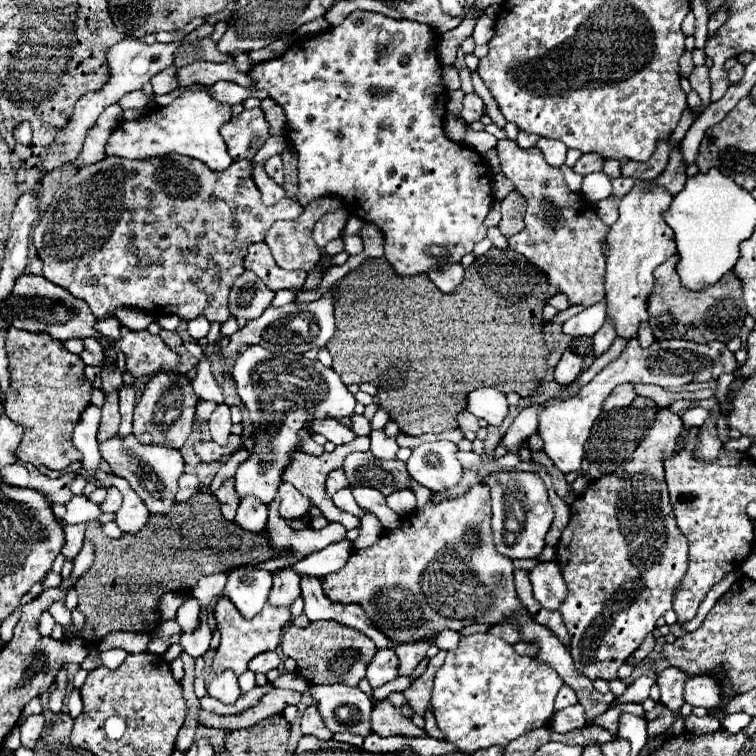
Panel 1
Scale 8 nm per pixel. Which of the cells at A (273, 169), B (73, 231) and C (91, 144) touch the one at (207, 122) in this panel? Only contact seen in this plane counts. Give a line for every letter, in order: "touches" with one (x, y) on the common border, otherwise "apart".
A: apart
B: touches (169, 156)
C: touches (109, 136)

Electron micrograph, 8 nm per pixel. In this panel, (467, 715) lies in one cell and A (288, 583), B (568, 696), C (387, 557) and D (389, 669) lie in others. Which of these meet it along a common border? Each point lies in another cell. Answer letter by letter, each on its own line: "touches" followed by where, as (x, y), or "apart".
A: apart
B: touches (555, 697)
C: touches (551, 667)
D: apart

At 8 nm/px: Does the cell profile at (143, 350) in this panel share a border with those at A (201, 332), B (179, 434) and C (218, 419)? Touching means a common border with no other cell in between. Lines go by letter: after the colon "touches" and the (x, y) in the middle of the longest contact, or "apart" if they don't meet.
A: apart
B: touches (162, 371)
C: apart

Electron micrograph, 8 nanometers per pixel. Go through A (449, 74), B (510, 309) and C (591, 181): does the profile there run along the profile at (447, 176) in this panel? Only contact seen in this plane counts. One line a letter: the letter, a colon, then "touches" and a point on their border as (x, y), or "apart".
A: touches (442, 79)
B: touches (398, 271)
C: apart

